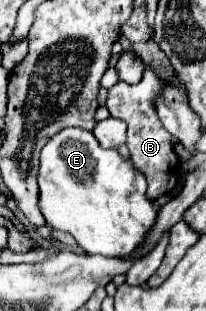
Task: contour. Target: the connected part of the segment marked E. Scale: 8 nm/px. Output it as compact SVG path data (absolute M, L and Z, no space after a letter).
M80 128L62 130L62 138L50 138L40 154L40 210L46 218L46 224L56 230L72 234L78 246L86 254L102 254L110 258L128 258L144 244L146 234L156 222L158 210L170 200L170 196L160 196L150 200L146 196L146 178L138 168L118 154L118 150L104 150L92 132Z

